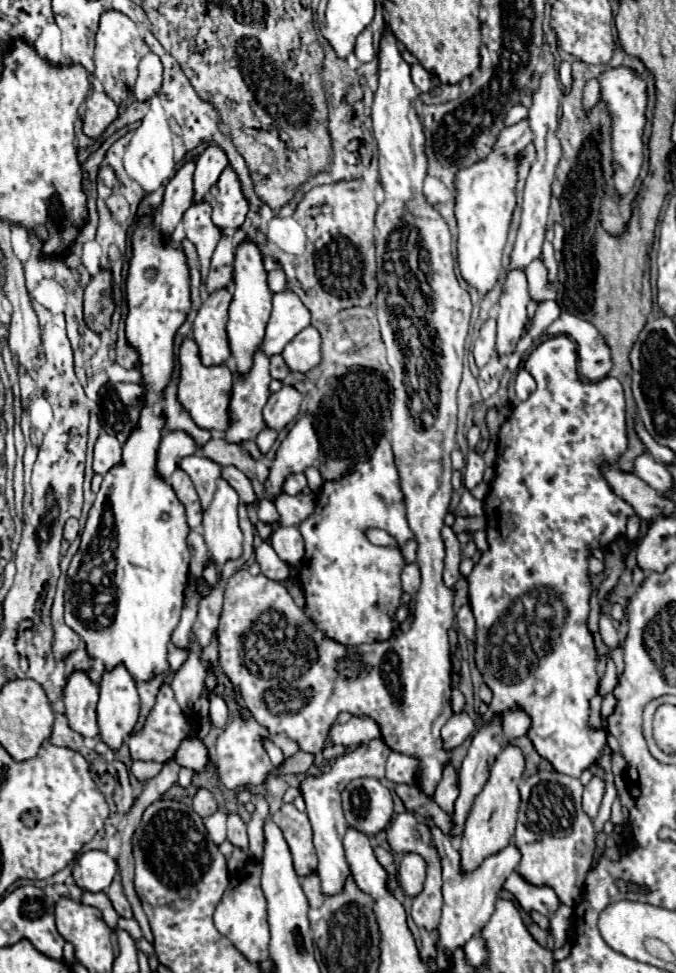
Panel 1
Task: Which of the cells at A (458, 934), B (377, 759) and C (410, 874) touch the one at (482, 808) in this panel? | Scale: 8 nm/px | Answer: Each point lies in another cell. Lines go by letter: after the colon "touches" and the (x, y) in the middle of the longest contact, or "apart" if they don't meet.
A: touches (481, 863)
B: apart
C: apart

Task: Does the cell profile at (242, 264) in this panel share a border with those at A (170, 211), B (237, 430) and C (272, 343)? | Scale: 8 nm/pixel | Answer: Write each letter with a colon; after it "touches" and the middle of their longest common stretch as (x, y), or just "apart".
A: apart
B: touches (251, 365)
C: touches (268, 319)

